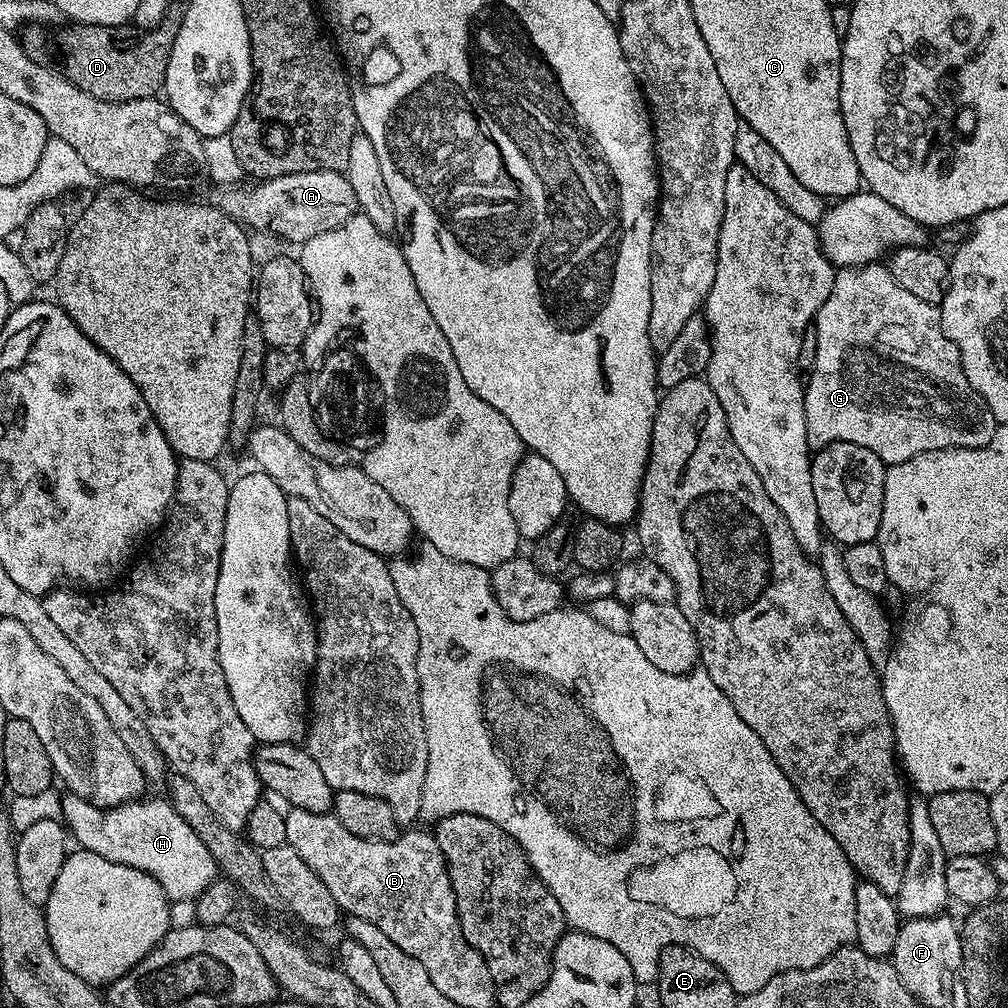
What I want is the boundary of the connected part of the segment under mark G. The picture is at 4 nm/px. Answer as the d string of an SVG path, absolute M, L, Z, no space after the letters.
M883 263L865 264L863 268L842 268L836 273L836 281L830 290L830 298L822 302L814 321L814 331L817 334L817 356L813 358L813 366L806 376L804 389L804 417L806 418L806 438L808 447L819 450L830 446L834 442L854 442L854 446L866 446L866 450L874 450L885 466L901 464L918 454L926 454L930 450L946 450L947 448L977 448L986 446L990 438L994 438L998 422L986 406L986 402L966 382L966 374L962 370L962 362L954 342L946 338L940 325L939 307L930 302L922 302L922 298L914 298L910 290L902 290L898 282L890 274L890 270Z

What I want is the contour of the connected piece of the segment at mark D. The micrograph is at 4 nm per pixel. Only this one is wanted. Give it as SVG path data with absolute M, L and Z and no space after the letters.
M173 2L157 28L140 34L136 40L136 61L125 72L123 31L110 26L73 23L68 26L72 28L60 28L53 36L43 32L40 29L43 27L32 26L27 29L29 32L22 36L22 43L26 54L30 54L30 58L34 58L34 62L39 64L48 64L51 56L56 55L55 67L63 72L67 80L74 82L78 90L94 98L119 104L131 100L151 100L161 91L164 83L170 50L174 46L174 38L178 38L184 10L183 3Z

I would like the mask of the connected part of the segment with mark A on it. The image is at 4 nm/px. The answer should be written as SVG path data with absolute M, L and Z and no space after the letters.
M344 172L286 174L264 178L253 184L256 184L253 188L232 186L221 191L219 208L242 226L249 229L269 228L270 231L293 240L296 246L302 246L310 238L326 230L342 226L358 212L354 186L350 186Z

